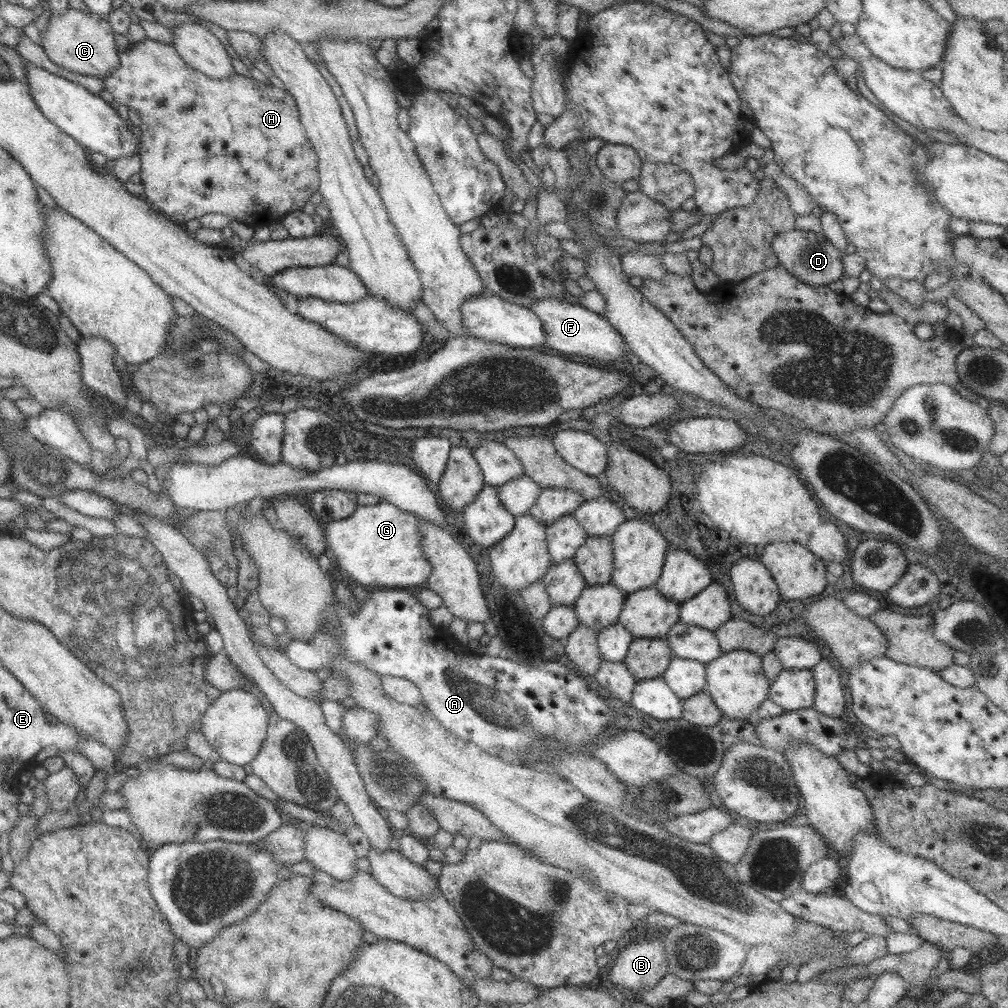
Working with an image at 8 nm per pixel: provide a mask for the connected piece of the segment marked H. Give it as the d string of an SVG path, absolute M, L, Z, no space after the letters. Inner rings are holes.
M146 38L138 43L131 44L127 51L119 52L120 65L110 76L102 78L104 89L113 95L114 100L128 106L128 110L136 110L142 120L141 136L139 139L138 154L141 156L141 182L144 185L145 198L149 205L163 212L168 218L184 224L193 218L210 213L228 215L230 220L238 220L253 228L263 227L283 220L294 210L302 209L314 192L319 191L320 174L317 168L317 154L310 140L305 136L305 130L299 118L299 108L292 95L275 85L268 85L253 77L234 74L222 80L213 79L206 74L190 67L172 44L158 42Z

